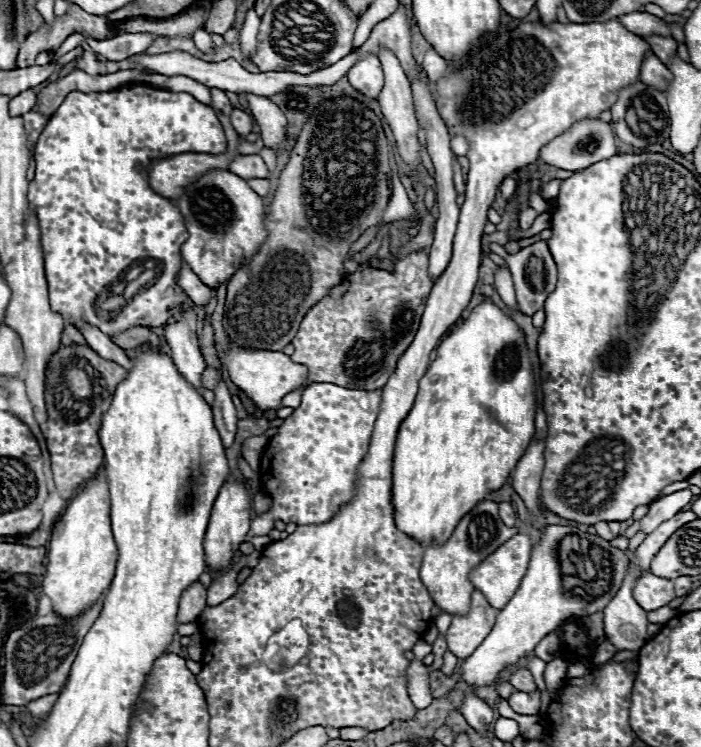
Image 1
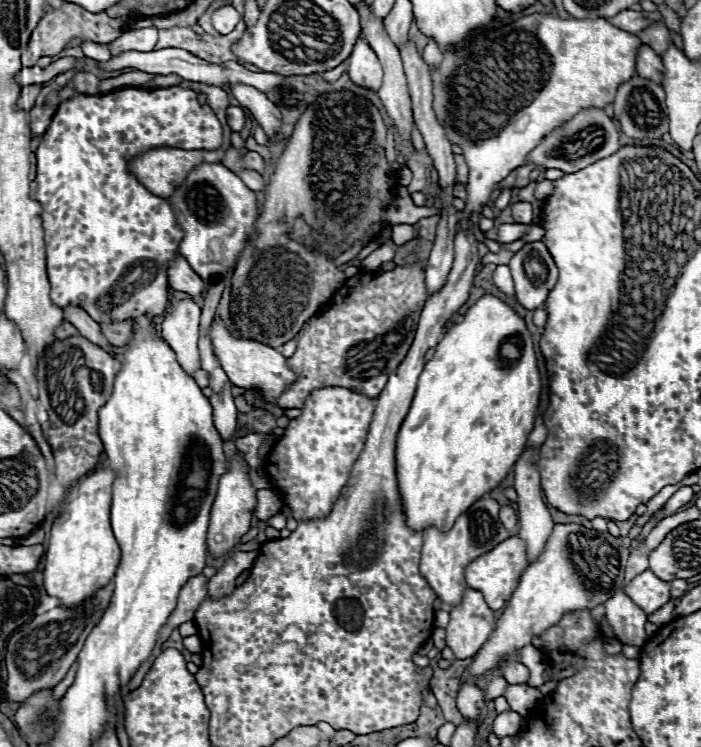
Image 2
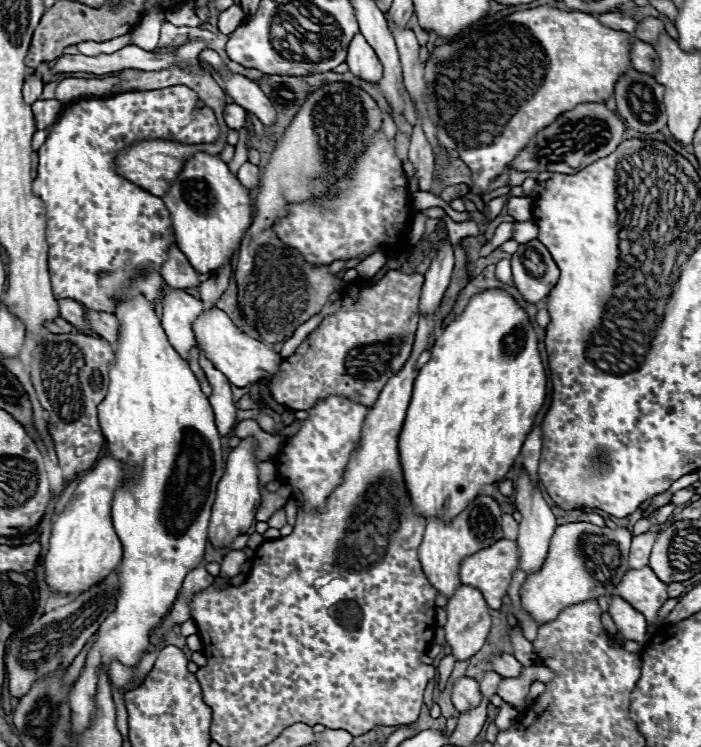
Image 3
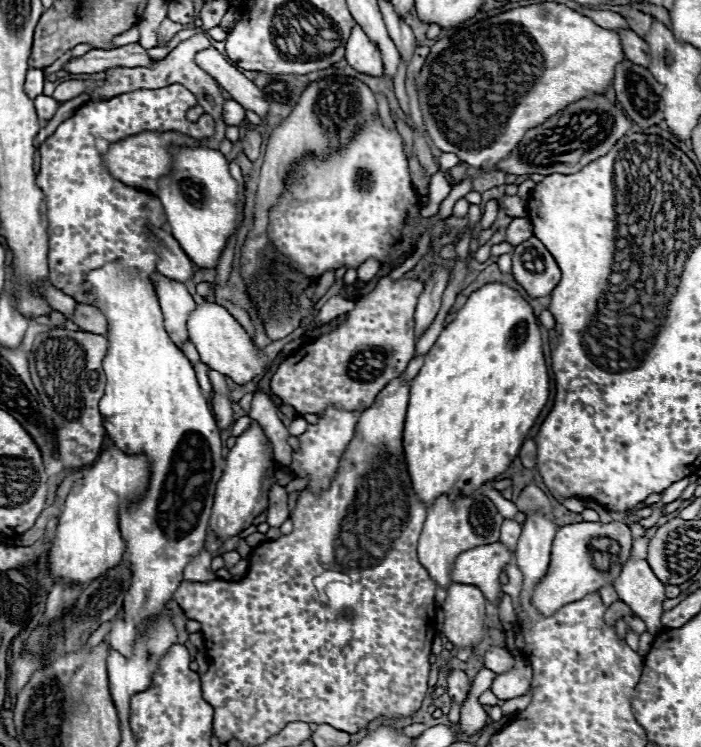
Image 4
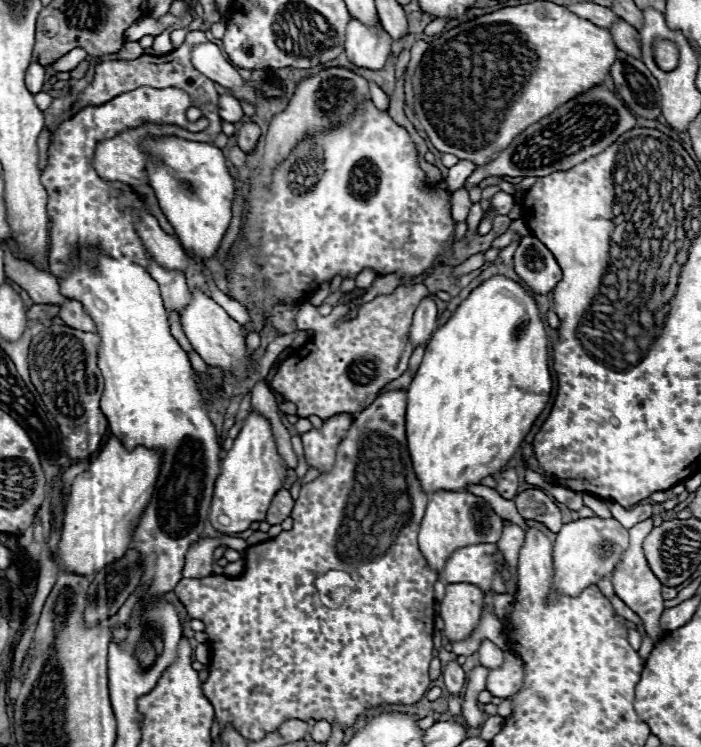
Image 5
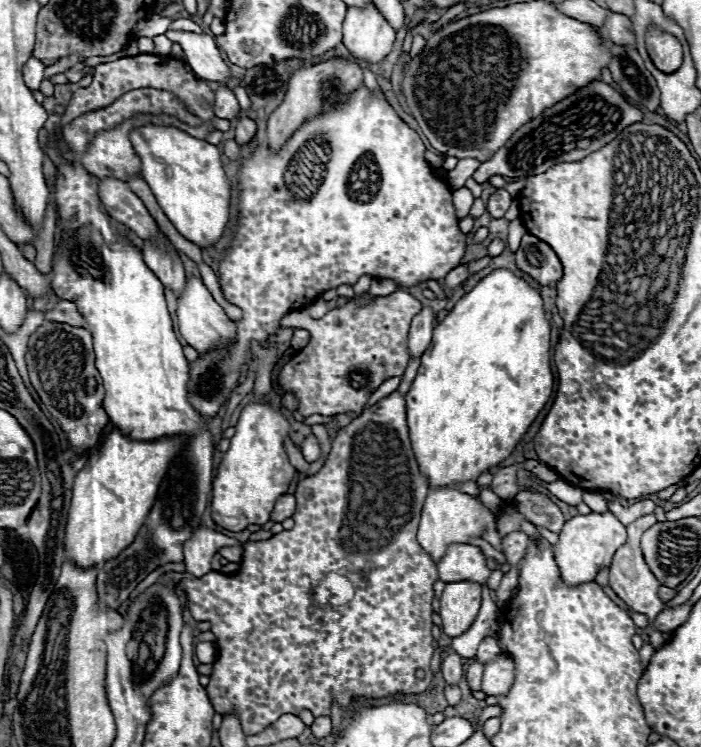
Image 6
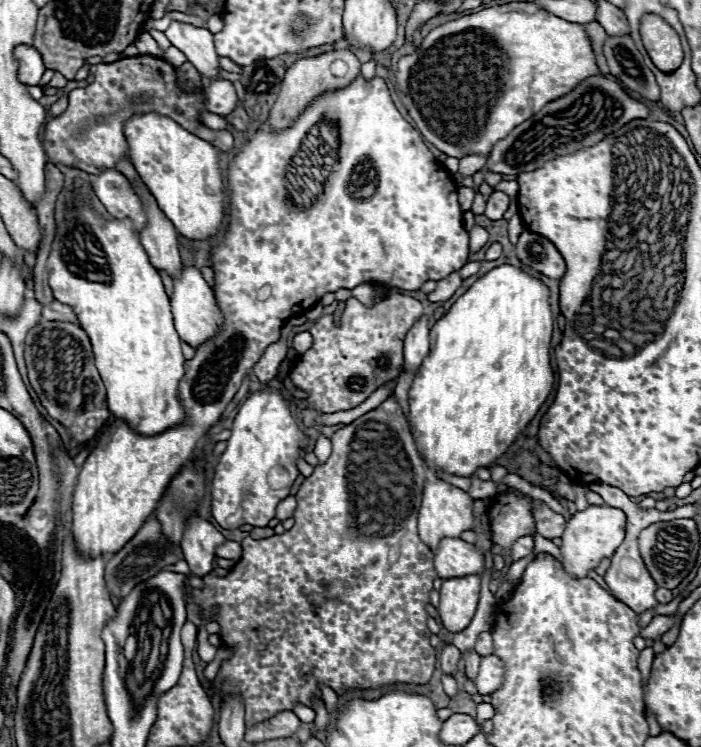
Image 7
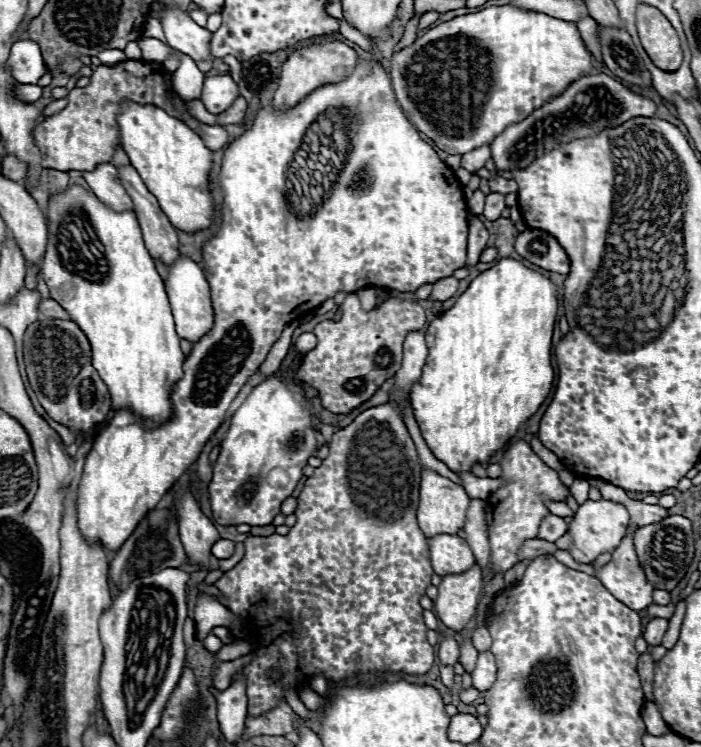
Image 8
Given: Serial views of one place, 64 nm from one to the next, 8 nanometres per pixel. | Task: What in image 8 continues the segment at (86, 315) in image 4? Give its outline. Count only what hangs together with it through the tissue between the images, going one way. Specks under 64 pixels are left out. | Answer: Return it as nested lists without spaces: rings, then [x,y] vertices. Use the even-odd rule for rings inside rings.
[[[40,300],[40,304],[38,304],[38,308],[40,308],[40,312],[42,312],[42,316],[46,316],[46,318],[68,318],[66,316],[66,312],[58,306],[58,302],[54,302],[54,300]]]

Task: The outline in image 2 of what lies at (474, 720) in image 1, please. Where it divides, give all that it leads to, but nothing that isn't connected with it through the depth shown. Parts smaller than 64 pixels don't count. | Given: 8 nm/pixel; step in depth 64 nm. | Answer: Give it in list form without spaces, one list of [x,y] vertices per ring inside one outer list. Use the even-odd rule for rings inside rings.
[[[464,682],[458,690],[456,696],[456,706],[462,712],[464,718],[476,718],[476,720],[484,720],[488,714],[486,702],[484,702],[484,694],[482,690],[474,684],[474,682]]]

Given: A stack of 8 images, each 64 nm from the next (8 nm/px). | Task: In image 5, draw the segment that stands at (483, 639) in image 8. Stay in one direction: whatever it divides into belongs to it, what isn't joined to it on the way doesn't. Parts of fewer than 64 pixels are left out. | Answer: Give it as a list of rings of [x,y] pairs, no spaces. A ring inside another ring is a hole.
[[[484,640],[484,642],[482,642],[478,654],[480,654],[480,664],[486,666],[486,668],[498,668],[498,666],[504,662],[504,650],[498,648],[498,646],[496,646],[494,642],[490,642],[490,640]]]

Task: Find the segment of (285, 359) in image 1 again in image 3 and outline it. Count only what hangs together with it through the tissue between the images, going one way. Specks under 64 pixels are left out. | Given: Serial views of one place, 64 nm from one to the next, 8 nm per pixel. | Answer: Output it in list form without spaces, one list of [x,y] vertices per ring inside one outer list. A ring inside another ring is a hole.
[[[210,308],[204,310],[196,320],[194,320],[194,336],[196,336],[196,344],[198,348],[204,352],[204,356],[214,364],[214,368],[220,368],[220,372],[224,372],[224,376],[228,376],[228,380],[234,386],[246,386],[252,382],[258,382],[262,378],[266,378],[268,382],[274,378],[274,372],[278,372],[280,368],[280,354],[272,352],[266,344],[250,338],[248,334],[244,334],[230,318],[224,310],[220,308]]]

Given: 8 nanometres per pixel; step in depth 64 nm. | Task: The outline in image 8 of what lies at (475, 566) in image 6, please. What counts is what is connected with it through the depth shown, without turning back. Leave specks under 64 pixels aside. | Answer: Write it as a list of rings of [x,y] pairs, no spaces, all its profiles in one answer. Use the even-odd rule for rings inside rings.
[[[440,534],[428,538],[428,550],[432,568],[440,576],[458,574],[476,564],[470,546],[456,534]]]

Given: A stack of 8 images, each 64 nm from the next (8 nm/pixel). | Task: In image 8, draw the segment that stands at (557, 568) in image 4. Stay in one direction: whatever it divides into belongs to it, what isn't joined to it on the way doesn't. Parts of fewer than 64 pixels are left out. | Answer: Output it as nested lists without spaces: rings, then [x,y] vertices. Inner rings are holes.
[[[586,500],[578,512],[574,514],[570,526],[568,526],[568,532],[572,536],[572,546],[568,548],[568,552],[574,556],[576,562],[580,564],[590,564],[596,560],[598,554],[602,552],[612,552],[620,540],[624,538],[624,532],[630,524],[630,514],[626,510],[624,504],[618,504],[618,502],[612,502],[612,500]]]

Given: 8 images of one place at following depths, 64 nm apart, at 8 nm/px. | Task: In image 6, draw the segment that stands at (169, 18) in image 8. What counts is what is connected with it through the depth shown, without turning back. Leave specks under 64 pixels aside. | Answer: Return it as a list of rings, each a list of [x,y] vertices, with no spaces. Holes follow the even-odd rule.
[[[168,30],[166,36],[172,42],[182,46],[186,60],[188,60],[190,68],[196,72],[196,76],[200,76],[204,80],[214,80],[214,82],[226,82],[226,78],[232,76],[210,34]]]

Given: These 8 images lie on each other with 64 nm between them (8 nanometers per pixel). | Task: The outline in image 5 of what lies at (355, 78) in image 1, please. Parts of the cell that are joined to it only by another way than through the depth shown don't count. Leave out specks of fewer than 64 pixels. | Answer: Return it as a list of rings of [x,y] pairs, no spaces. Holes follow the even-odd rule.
[[[352,16],[346,26],[344,46],[350,62],[362,68],[380,70],[392,50],[392,36],[388,36],[382,24],[366,26]]]

